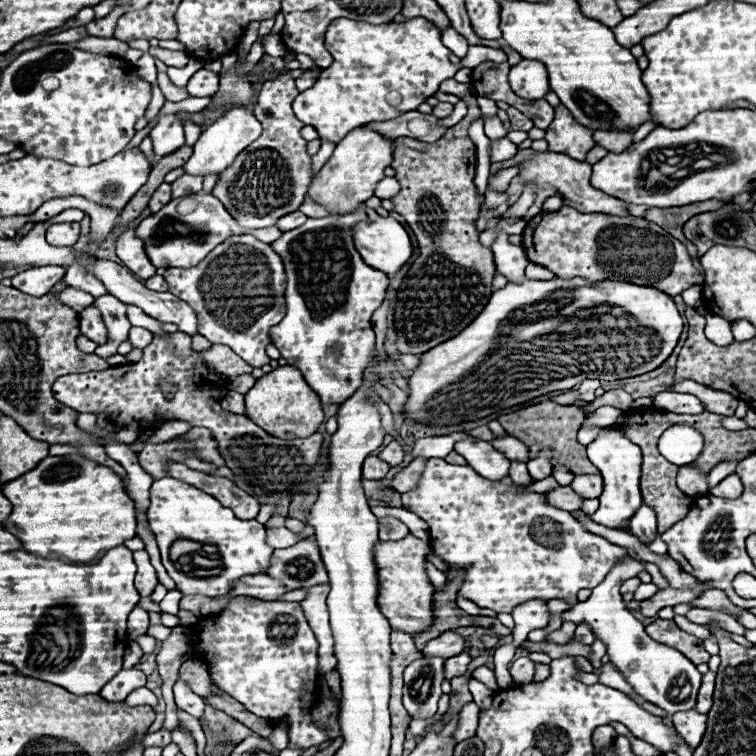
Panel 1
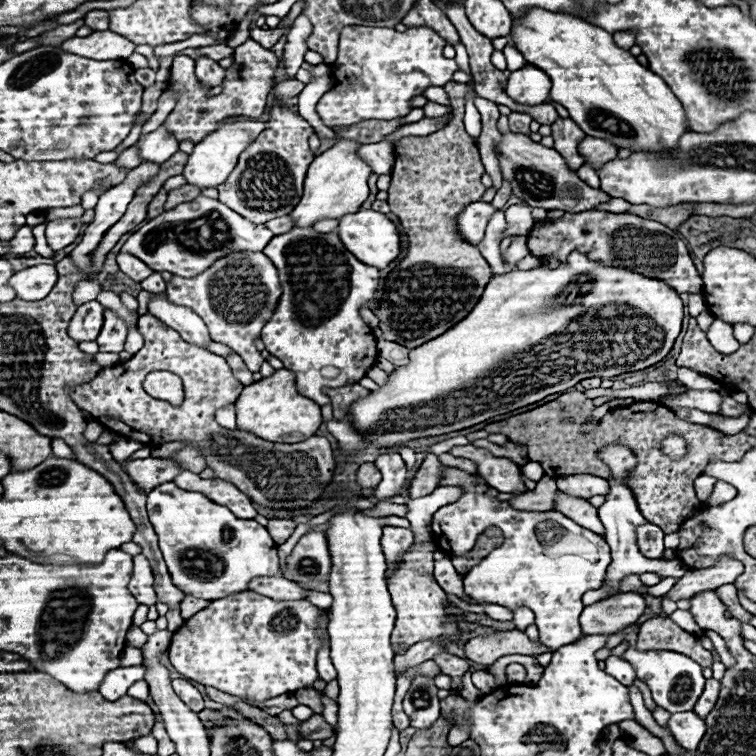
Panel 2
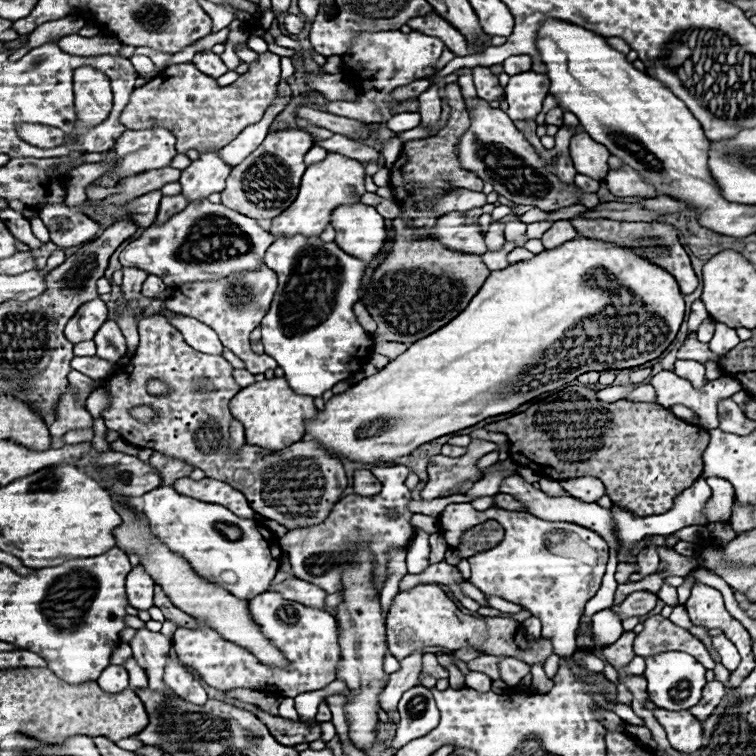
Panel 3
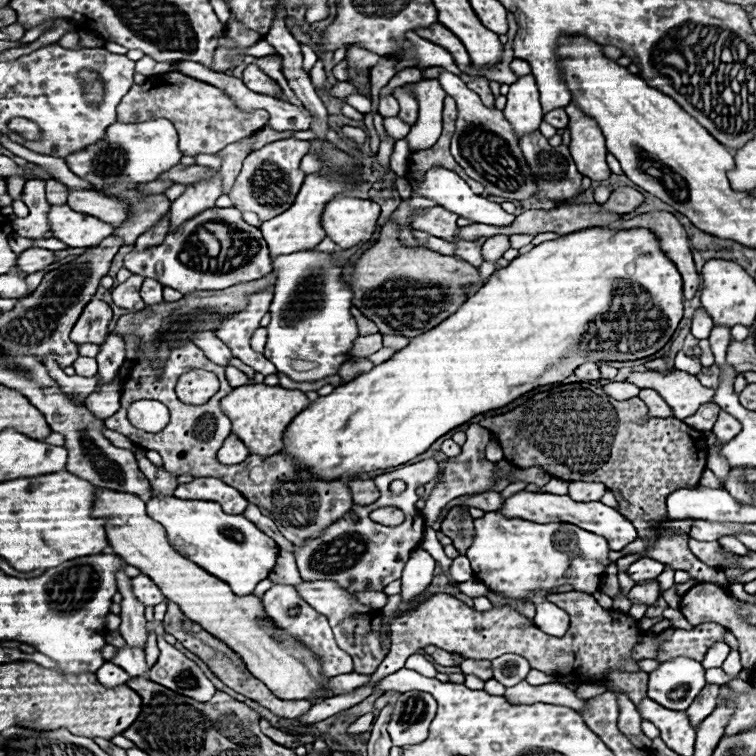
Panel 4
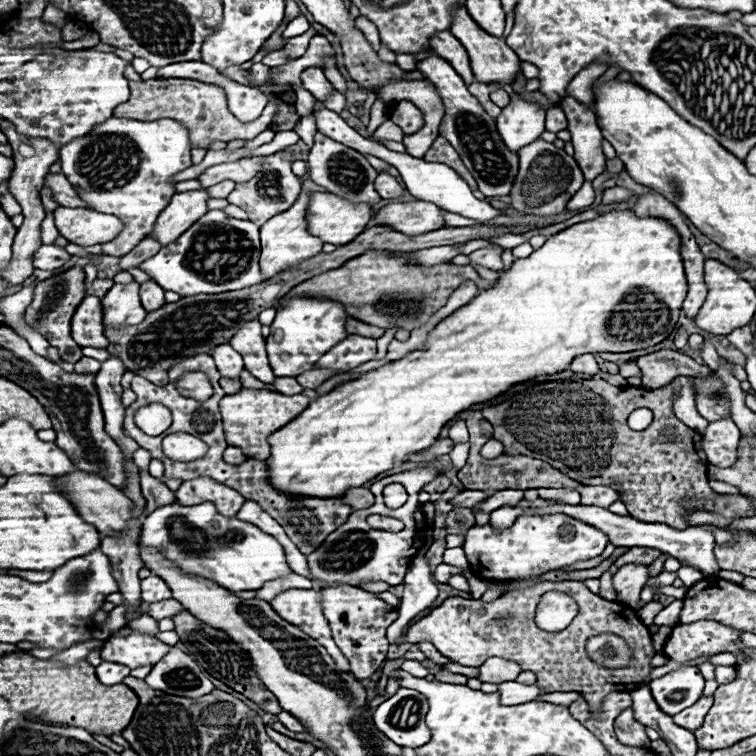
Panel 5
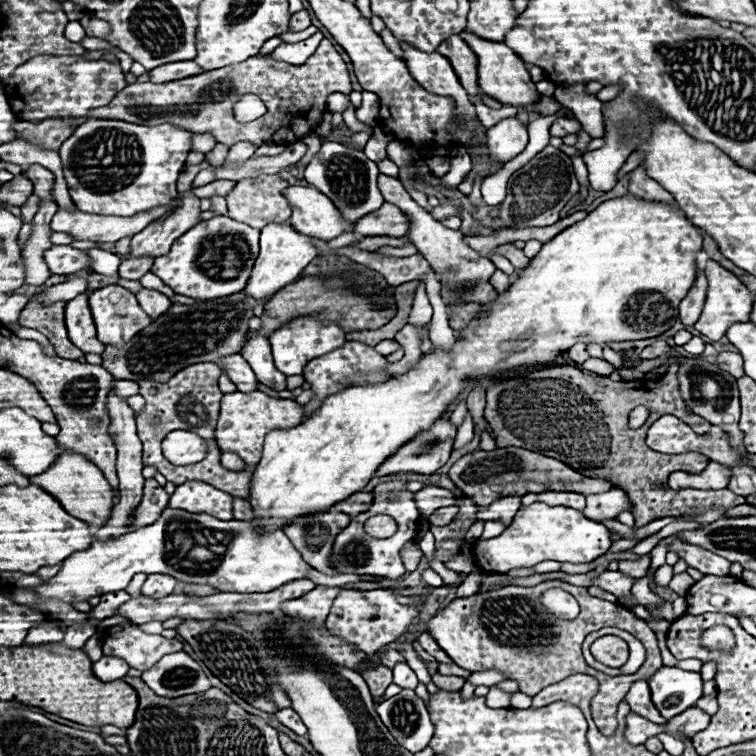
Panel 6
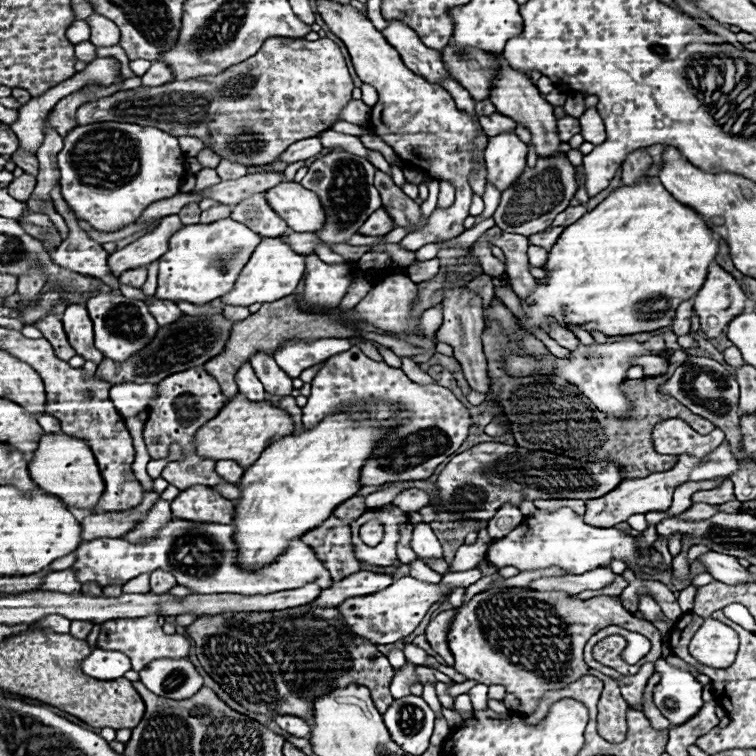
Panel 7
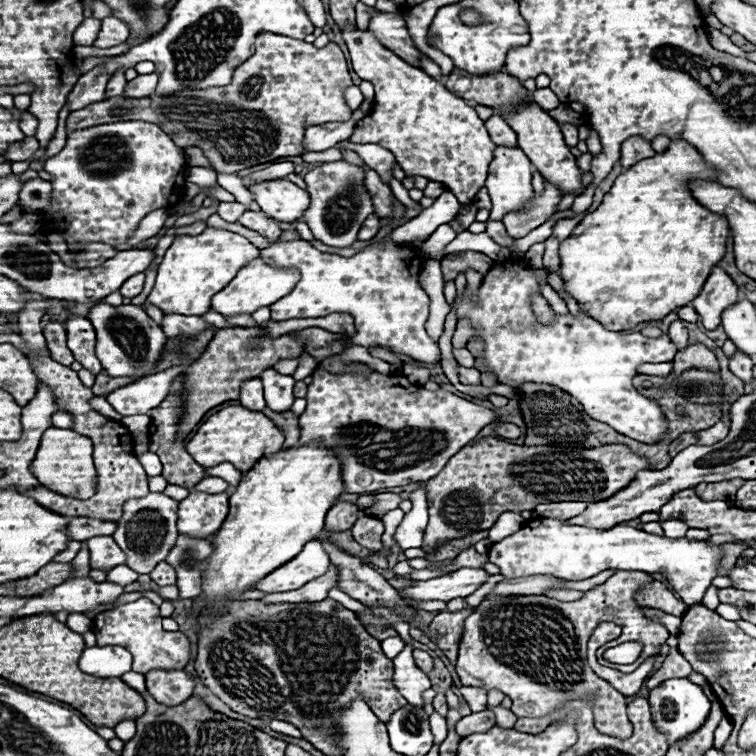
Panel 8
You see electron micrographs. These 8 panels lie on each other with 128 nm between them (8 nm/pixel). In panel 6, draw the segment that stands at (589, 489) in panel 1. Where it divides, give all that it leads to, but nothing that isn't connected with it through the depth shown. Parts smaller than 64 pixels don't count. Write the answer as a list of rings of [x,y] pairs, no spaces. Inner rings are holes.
[[[612,488],[608,492],[586,496],[584,514],[590,520],[608,520],[608,516],[616,518],[622,510],[630,510],[628,496],[620,488]]]

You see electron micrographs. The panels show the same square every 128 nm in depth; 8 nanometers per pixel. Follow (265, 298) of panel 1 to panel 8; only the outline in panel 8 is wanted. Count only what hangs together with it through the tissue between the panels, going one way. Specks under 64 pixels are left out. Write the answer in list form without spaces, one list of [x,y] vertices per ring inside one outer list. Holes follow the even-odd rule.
[[[266,368],[260,374],[262,382],[264,382],[264,398],[266,404],[274,410],[274,412],[286,412],[290,410],[292,402],[294,402],[294,378],[292,376],[284,376],[280,372],[276,372],[274,368]]]

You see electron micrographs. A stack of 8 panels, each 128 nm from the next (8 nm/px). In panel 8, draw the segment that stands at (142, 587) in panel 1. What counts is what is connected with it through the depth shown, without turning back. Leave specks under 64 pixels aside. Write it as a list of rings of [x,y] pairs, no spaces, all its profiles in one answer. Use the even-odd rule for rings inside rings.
[[[160,562],[152,572],[150,572],[150,578],[158,584],[158,586],[172,586],[176,584],[176,570],[166,564],[166,562]]]

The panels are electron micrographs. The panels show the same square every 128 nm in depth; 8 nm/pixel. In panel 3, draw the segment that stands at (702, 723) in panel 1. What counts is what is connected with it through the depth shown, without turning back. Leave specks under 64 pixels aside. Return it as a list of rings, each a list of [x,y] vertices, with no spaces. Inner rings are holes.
[[[654,710],[654,716],[658,718],[658,722],[664,726],[664,730],[668,732],[668,740],[672,744],[672,748],[680,750],[680,752],[696,752],[702,746],[702,722],[692,716],[688,710],[680,710],[680,712],[670,712],[670,710]]]

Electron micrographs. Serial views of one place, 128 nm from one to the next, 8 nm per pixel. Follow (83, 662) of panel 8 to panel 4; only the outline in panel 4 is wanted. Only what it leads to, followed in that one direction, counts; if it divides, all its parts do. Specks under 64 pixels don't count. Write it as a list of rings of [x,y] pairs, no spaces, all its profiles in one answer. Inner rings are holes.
[[[112,662],[102,664],[102,666],[98,668],[96,676],[98,676],[100,684],[106,686],[106,688],[114,688],[114,686],[126,684],[126,682],[130,680],[130,676],[128,676],[120,666],[116,666],[116,664],[112,664]]]

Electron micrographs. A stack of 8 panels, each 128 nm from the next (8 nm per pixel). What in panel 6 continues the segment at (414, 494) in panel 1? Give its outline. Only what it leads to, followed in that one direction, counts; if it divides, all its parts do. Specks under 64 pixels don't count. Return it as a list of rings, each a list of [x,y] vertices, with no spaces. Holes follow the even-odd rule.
[[[534,502],[522,506],[512,524],[496,538],[474,542],[474,564],[482,572],[506,574],[514,568],[532,568],[544,560],[586,564],[602,556],[612,544],[612,534],[600,522],[588,520],[582,512],[566,506],[548,506]],[[546,590],[540,600],[555,619],[571,620],[576,618],[580,612],[576,598],[564,590]]]

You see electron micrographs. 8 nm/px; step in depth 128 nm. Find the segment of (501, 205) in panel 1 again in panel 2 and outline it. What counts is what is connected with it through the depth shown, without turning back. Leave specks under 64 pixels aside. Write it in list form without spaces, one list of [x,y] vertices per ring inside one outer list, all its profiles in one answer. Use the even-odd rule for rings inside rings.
[[[474,202],[468,206],[468,210],[464,210],[458,216],[458,230],[464,238],[468,238],[468,242],[478,244],[484,238],[484,230],[488,220],[492,218],[492,214],[496,212],[496,208],[490,202]]]

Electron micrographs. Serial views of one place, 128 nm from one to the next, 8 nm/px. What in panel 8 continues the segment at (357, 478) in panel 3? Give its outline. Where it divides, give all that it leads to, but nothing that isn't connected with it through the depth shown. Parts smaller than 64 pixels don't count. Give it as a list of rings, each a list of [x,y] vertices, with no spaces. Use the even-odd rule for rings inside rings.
[[[336,502],[328,514],[326,514],[326,530],[328,532],[342,532],[342,530],[350,530],[354,526],[354,522],[358,520],[360,510],[356,504],[350,502]]]

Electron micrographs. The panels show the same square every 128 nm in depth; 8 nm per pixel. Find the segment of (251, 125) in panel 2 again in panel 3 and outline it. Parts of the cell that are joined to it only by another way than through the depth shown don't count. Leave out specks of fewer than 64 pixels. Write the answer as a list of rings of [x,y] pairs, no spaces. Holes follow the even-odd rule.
[[[220,150],[200,152],[200,158],[182,170],[178,182],[182,184],[182,194],[188,196],[190,202],[208,198],[210,194],[224,190],[226,178],[232,168],[218,156],[218,152]]]

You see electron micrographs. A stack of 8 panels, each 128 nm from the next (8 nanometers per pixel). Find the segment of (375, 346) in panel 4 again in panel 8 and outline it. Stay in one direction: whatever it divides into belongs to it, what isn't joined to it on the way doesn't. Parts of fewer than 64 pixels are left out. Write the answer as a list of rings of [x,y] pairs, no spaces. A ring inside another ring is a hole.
[[[316,370],[312,374],[312,384],[308,386],[308,406],[300,416],[300,444],[308,442],[324,442],[328,448],[334,448],[338,458],[342,460],[342,478],[346,484],[346,492],[374,492],[380,488],[404,486],[410,482],[428,482],[444,464],[466,446],[476,434],[486,426],[500,418],[484,406],[468,402],[444,388],[426,390],[418,384],[410,384],[410,380],[402,374],[380,374],[368,372],[360,376],[358,372],[342,372],[332,374],[328,370]]]

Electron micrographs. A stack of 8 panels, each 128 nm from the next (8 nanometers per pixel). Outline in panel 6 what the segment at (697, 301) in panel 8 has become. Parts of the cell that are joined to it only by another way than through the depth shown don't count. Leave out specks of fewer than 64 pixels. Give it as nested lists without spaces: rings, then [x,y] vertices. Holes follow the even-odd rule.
[[[708,260],[706,268],[704,268],[706,276],[708,276],[708,294],[706,294],[706,304],[704,304],[704,310],[698,318],[698,322],[694,324],[694,328],[708,336],[710,340],[720,340],[726,330],[730,328],[730,324],[736,324],[736,322],[748,322],[750,320],[750,312],[752,312],[752,296],[750,296],[750,290],[732,274],[728,272],[726,268],[722,268],[720,264]]]

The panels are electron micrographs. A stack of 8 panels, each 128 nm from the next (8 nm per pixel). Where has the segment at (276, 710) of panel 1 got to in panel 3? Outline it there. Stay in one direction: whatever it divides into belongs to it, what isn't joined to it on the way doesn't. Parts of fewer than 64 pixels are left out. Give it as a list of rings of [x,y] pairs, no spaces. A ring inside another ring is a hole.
[[[264,592],[248,600],[248,610],[254,622],[260,626],[264,636],[290,660],[284,668],[266,666],[258,662],[254,654],[246,648],[224,640],[218,632],[214,632],[204,620],[196,620],[196,628],[180,626],[174,632],[172,648],[176,658],[192,668],[208,686],[218,690],[230,688],[250,688],[262,690],[270,694],[298,696],[302,692],[312,692],[328,686],[336,680],[336,664],[340,660],[340,648],[336,640],[336,620],[326,610],[304,606],[300,602],[284,600],[276,592]]]

